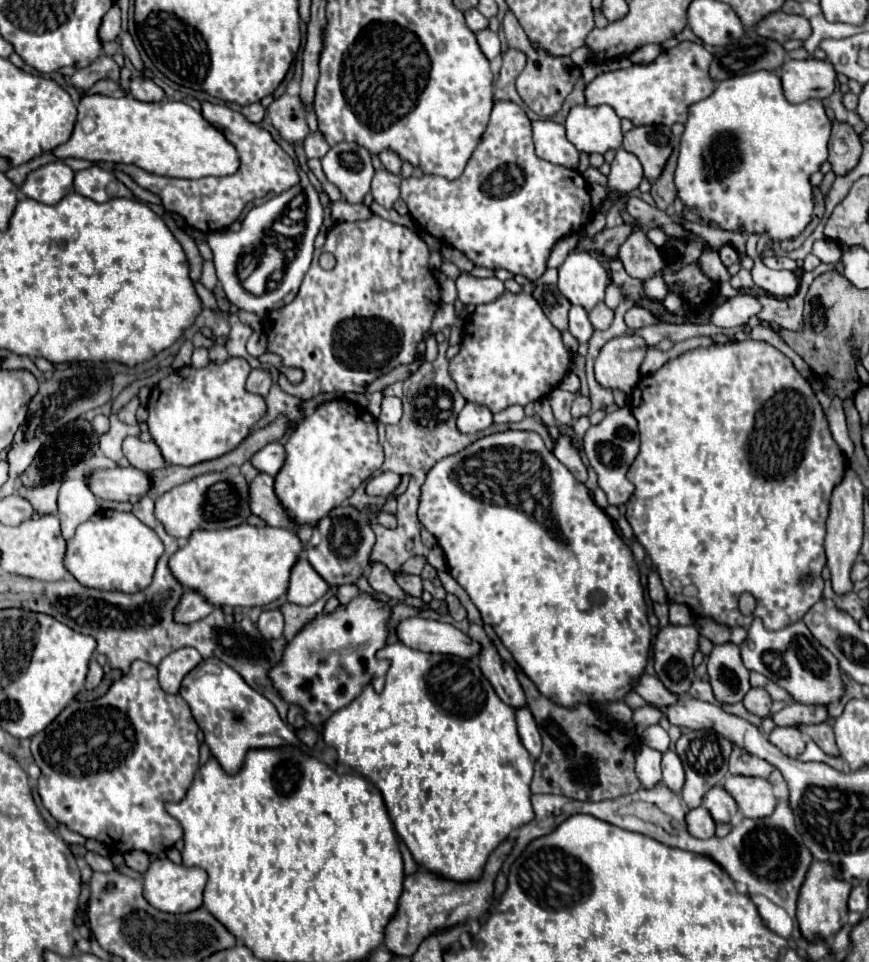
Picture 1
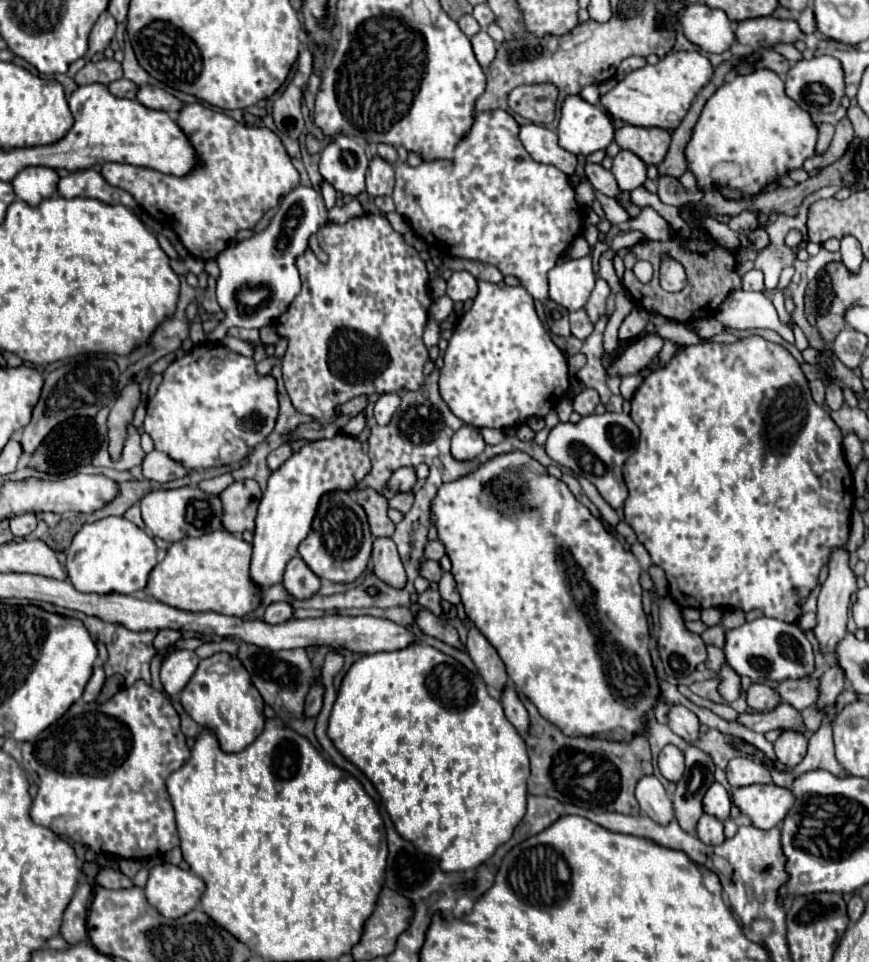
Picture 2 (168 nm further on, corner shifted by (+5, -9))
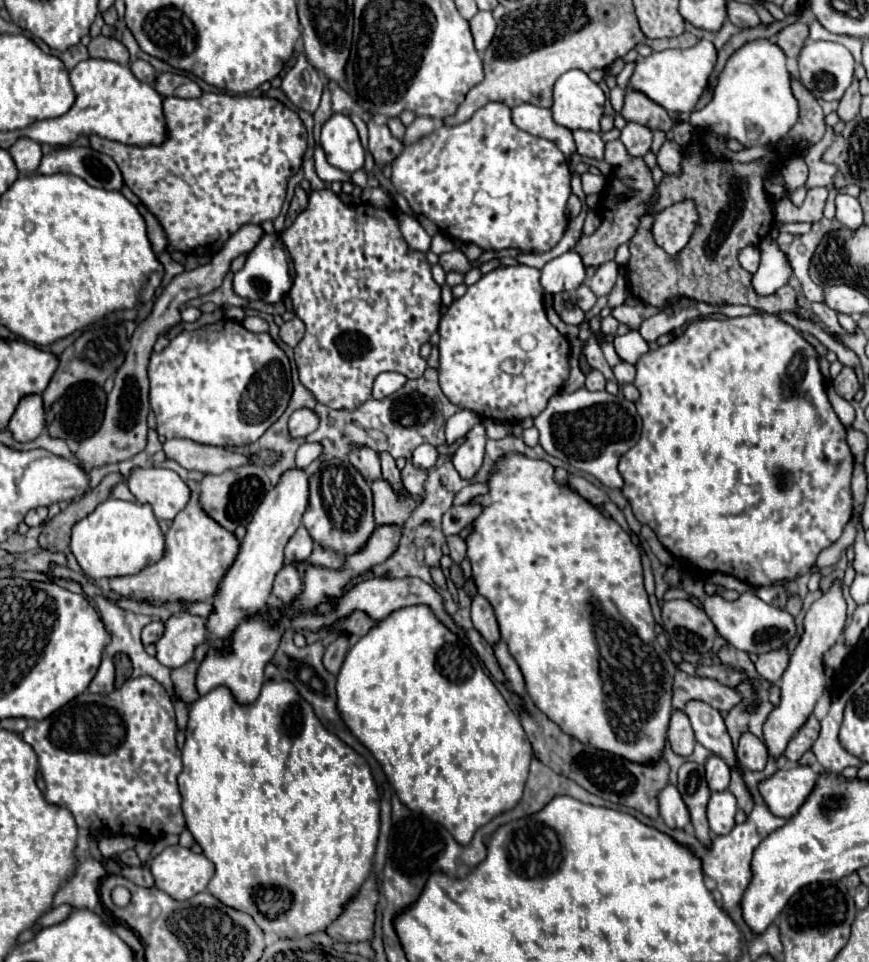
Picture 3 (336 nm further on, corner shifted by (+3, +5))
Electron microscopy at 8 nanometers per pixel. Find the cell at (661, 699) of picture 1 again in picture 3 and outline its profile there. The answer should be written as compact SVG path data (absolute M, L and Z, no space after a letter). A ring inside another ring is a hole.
M691 700L685 706L685 714L691 720L693 732L695 732L695 740L699 744L703 744L707 750L711 750L713 754L721 756L731 768L735 768L739 774L743 774L743 768L737 760L735 748L731 744L731 736L723 724L721 714L709 706L709 704L701 704L697 700Z

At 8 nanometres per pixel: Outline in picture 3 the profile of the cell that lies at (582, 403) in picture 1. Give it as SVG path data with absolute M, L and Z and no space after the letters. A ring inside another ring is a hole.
M591 370L587 374L587 380L585 380L587 390L605 390L605 384L607 384L607 380L599 370Z

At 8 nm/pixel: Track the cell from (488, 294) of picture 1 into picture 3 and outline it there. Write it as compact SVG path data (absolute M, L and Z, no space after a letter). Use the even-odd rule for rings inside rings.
M451 250L451 252L443 252L439 256L439 264L443 266L445 272L451 272L451 270L457 270L457 272L469 272L471 270L471 264L469 260L465 258L465 254L461 250Z

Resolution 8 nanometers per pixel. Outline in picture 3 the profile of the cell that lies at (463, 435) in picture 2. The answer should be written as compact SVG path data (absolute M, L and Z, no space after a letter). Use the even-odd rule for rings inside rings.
M479 422L467 434L465 444L461 444L453 454L453 466L457 468L461 478L471 480L479 472L483 464L483 452L485 452L485 426L483 422Z

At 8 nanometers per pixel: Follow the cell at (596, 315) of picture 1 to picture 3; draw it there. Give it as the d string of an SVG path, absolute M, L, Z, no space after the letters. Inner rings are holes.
M605 262L597 272L587 280L587 286L597 294L597 296L607 296L611 288L615 286L619 274L619 266L615 262Z

